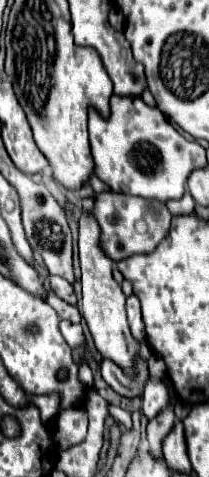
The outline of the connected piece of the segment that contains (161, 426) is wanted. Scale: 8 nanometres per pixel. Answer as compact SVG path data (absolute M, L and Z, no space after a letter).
M166 408L162 414L158 414L154 420L148 422L146 440L148 440L148 452L152 456L162 458L162 442L164 442L164 436L168 436L168 432L172 430L174 422L176 422L176 416L172 408Z

